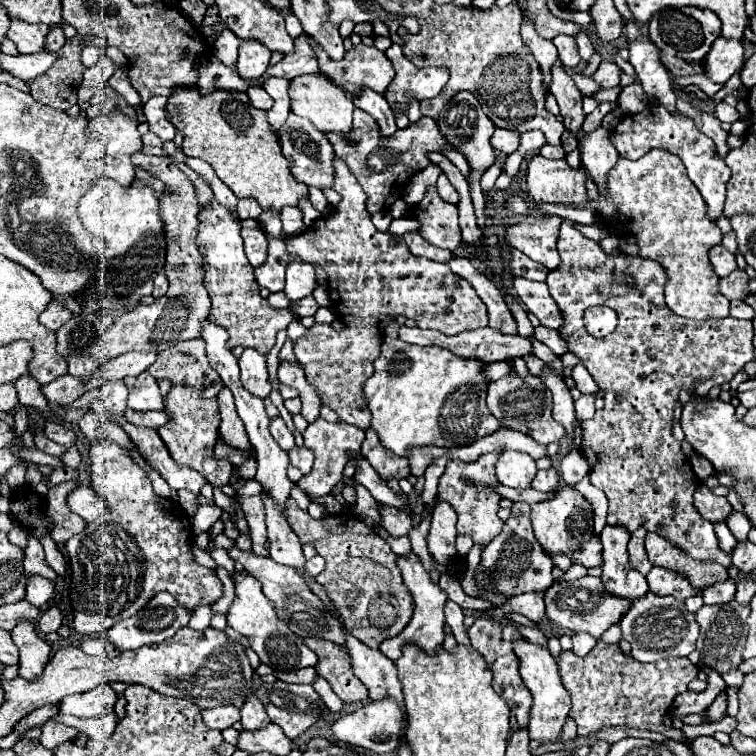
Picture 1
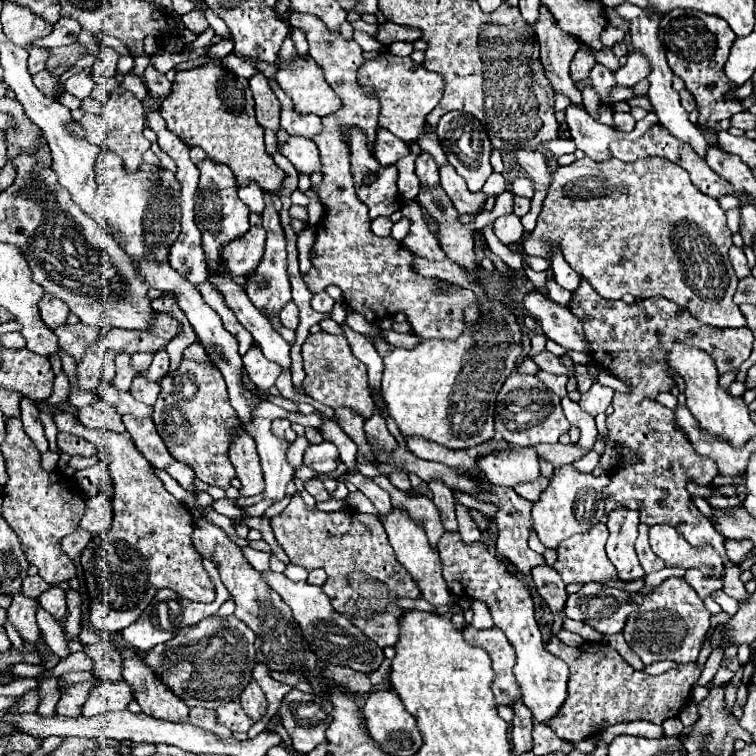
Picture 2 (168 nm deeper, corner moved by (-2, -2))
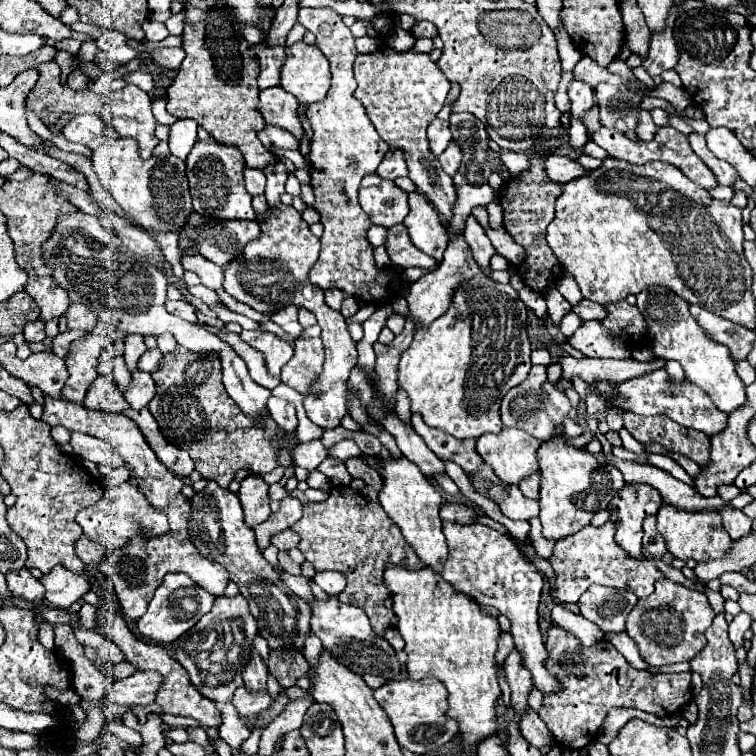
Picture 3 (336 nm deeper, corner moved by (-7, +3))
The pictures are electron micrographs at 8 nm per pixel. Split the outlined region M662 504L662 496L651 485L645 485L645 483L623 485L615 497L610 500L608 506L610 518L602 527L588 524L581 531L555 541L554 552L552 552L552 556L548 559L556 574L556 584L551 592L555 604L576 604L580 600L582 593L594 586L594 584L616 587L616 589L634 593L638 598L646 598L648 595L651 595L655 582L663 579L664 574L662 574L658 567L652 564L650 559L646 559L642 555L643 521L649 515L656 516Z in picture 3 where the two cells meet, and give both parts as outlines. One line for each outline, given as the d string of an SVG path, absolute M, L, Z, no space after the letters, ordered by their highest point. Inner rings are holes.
M645 483L626 484L610 500L608 511L610 511L609 521L615 525L615 540L619 547L627 553L631 559L645 559L642 555L643 521L649 515L658 514L663 504L662 496L651 485Z
M607 521L602 527L588 524L581 531L555 541L554 552L548 559L556 574L552 598L555 604L576 604L582 593L594 584L616 587L638 598L646 598L653 592L657 580L663 579L662 571L650 559L631 559L615 540L615 525Z

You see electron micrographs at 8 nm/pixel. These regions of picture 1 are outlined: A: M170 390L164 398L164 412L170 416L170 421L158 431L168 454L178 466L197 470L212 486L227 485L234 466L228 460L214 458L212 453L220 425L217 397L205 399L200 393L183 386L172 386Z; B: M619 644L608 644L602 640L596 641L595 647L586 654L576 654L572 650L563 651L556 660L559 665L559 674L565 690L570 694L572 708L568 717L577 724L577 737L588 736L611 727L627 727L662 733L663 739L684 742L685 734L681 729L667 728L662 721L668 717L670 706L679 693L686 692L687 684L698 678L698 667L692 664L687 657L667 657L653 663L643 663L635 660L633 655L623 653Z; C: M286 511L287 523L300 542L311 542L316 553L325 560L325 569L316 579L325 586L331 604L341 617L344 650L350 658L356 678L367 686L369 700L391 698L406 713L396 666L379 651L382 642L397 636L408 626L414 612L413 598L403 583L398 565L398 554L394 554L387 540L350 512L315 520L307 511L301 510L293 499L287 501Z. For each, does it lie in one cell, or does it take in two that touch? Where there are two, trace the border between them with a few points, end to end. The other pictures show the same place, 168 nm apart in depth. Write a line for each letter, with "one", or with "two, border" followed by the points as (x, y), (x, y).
A: one
B: one
C: two, border (343, 627), (365, 644), (378, 649)

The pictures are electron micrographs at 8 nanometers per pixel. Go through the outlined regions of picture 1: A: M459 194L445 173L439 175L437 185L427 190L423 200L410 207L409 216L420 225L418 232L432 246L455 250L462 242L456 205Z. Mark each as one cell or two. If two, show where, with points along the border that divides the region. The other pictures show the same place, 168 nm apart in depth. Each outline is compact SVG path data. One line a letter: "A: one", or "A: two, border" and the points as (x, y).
A: two, border (436, 187), (436, 192), (444, 201), (455, 205)

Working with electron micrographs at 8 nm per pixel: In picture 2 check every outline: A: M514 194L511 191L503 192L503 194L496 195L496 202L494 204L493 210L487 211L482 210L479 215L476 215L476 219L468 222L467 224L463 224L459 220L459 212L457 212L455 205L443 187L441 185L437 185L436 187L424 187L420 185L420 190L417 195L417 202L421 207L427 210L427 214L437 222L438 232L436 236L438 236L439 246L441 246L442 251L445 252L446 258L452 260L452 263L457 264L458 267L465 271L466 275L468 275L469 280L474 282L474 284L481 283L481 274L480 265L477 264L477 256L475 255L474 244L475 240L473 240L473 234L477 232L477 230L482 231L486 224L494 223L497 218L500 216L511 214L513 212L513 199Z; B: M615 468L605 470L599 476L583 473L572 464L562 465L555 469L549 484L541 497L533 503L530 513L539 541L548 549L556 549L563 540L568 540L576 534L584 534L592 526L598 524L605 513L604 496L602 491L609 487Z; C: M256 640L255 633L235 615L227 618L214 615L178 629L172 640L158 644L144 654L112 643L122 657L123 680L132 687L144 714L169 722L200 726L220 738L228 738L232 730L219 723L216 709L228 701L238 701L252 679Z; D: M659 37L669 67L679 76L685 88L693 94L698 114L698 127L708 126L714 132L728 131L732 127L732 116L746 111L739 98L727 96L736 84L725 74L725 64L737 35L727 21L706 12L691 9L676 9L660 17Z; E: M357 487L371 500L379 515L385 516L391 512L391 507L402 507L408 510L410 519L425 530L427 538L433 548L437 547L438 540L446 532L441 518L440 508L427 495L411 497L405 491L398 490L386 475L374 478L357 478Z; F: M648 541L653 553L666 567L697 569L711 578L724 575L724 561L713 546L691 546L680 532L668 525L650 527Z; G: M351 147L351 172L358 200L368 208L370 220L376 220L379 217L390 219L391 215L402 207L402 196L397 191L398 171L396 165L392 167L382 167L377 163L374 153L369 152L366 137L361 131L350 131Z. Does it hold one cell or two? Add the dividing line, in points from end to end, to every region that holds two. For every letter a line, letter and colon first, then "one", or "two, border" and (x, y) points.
A: one
B: one
C: two, border (142, 654), (141, 658), (155, 674), (188, 705), (215, 709)
D: one
E: two, border (373, 478), (389, 494), (392, 506)
F: one
G: one

